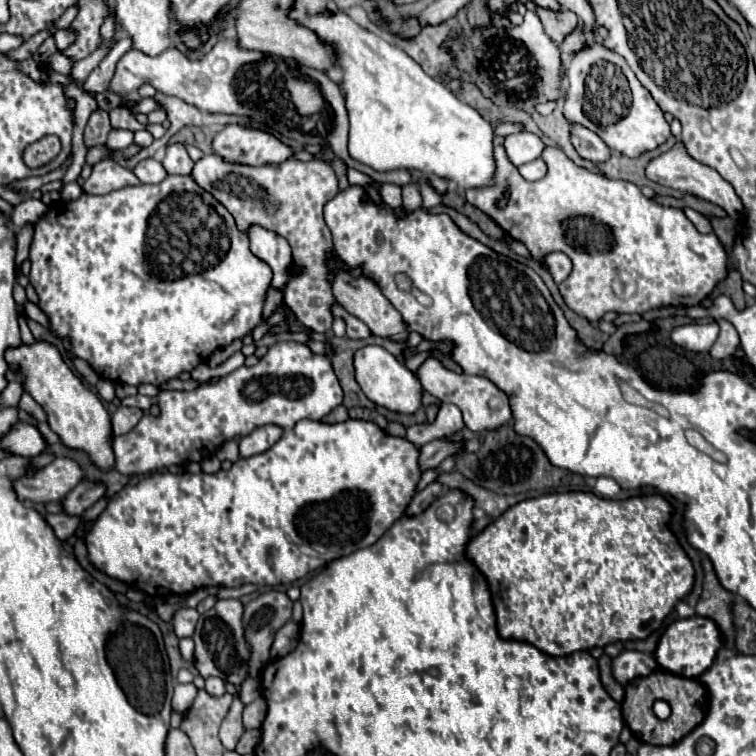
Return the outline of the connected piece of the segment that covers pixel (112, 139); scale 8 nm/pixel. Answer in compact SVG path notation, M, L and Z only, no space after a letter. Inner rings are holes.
M120 129L120 131L110 131L108 141L106 141L106 145L108 145L110 149L126 149L126 147L130 147L132 143L134 143L134 133L132 133L132 131L124 131L124 129Z

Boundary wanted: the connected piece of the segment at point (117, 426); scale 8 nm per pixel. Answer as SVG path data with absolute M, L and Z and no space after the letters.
M118 407L112 415L112 431L114 435L124 435L130 429L136 427L136 423L142 419L142 409L138 407Z

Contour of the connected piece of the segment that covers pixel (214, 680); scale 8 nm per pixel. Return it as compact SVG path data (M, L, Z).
M210 677L206 679L206 691L212 695L212 697L222 697L226 693L226 687L224 687L224 681L220 677Z

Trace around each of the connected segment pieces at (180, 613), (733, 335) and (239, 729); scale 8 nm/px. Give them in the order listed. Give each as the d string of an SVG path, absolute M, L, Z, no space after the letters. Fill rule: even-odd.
M186 607L178 609L174 613L174 633L178 635L178 639L192 637L196 621L198 621L198 611L196 609L186 609Z
M722 319L722 331L720 331L714 347L710 349L710 355L712 355L714 359L726 359L726 357L736 355L738 347L740 347L738 331L734 329L734 325L730 325L730 321Z
M234 699L230 713L226 715L226 719L220 725L220 741L226 751L234 751L242 733L246 731L242 725L242 709L244 709L244 705L238 699Z

